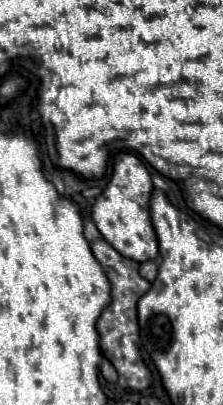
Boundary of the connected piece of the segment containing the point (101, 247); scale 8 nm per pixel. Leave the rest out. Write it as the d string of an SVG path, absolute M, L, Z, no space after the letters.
M95 241L91 245L91 249L107 273L107 279L111 283L111 299L113 299L111 305L105 307L105 311L101 313L101 317L97 321L97 331L101 335L101 351L111 363L115 357L113 367L119 373L119 385L137 385L137 381L141 379L141 377L137 377L137 373L149 373L143 359L141 359L139 345L135 343L135 339L139 339L137 301L143 293L147 293L151 283L139 275L139 263L137 261L119 255L111 245L107 245L107 241Z

